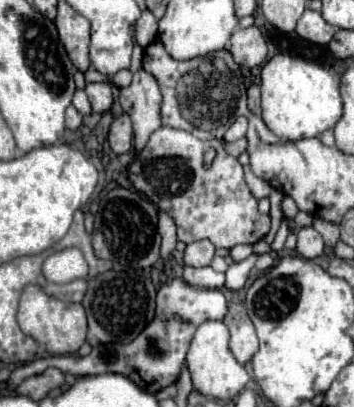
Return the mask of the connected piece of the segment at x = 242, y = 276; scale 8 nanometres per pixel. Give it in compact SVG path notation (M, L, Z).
M252 253L248 259L230 265L228 271L226 271L226 287L232 289L232 291L240 291L240 289L244 287L246 279L248 279L248 273L250 273L250 269L254 267L256 259L258 259L258 255Z

